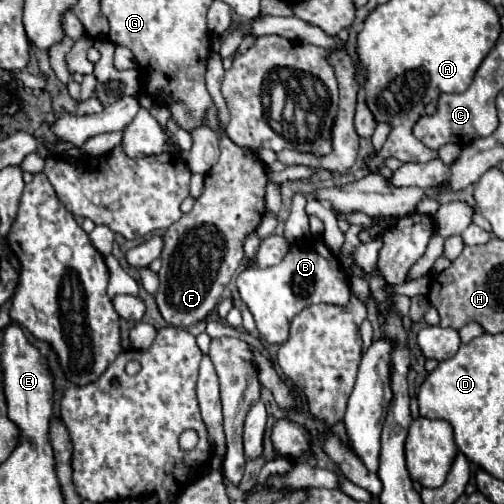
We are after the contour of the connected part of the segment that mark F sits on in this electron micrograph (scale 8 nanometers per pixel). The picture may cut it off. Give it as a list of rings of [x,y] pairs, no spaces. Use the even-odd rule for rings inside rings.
[[[228,137],[220,139],[220,159],[204,177],[204,191],[196,199],[194,209],[182,215],[174,225],[164,233],[164,251],[162,251],[162,269],[158,271],[160,289],[154,295],[160,313],[164,313],[166,323],[172,327],[190,327],[204,317],[208,317],[222,299],[224,289],[232,281],[232,275],[242,265],[244,259],[244,241],[256,231],[264,215],[264,197],[266,197],[266,173],[264,163],[248,147],[238,147]]]

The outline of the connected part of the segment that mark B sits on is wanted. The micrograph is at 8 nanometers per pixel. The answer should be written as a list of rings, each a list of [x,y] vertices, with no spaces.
[[[310,237],[312,241],[304,241],[302,245],[294,245],[282,263],[266,269],[244,269],[236,287],[240,291],[242,301],[254,315],[260,337],[266,343],[282,345],[288,339],[292,319],[308,305],[314,303],[334,303],[344,305],[350,299],[350,281],[342,269],[338,257],[322,243],[320,237]]]

